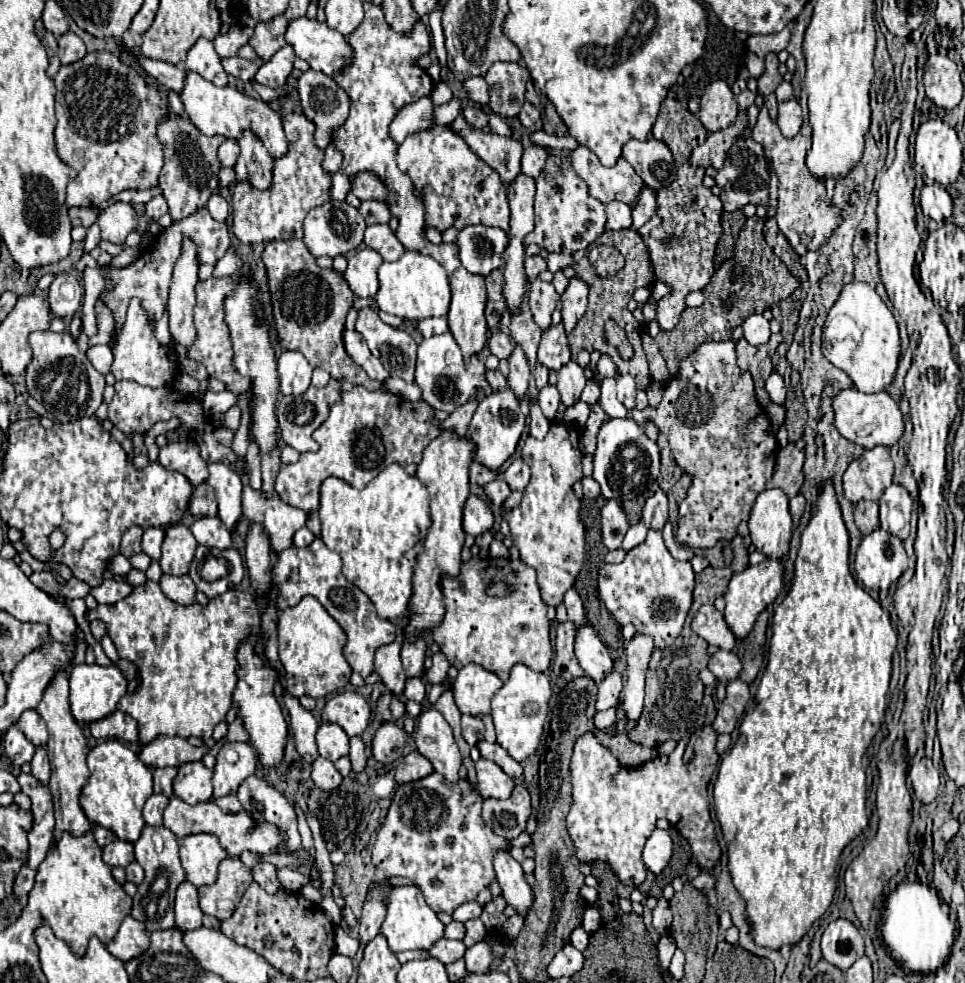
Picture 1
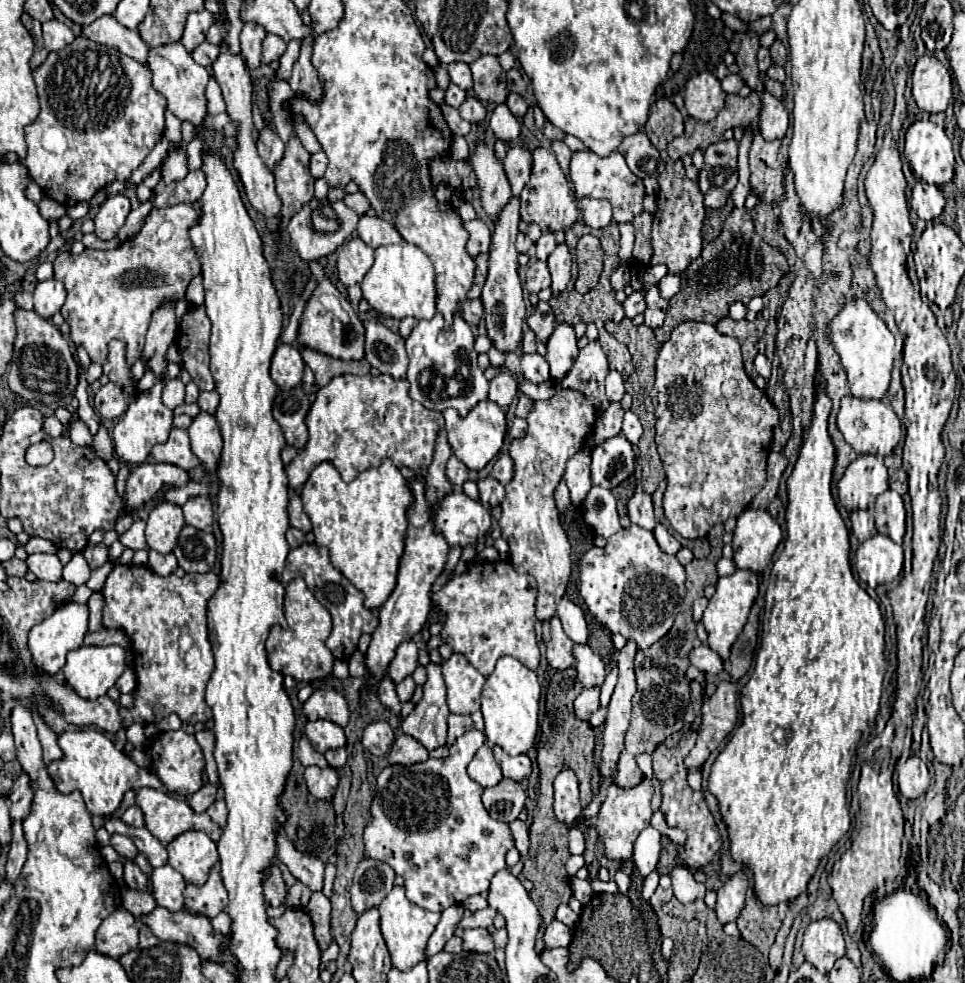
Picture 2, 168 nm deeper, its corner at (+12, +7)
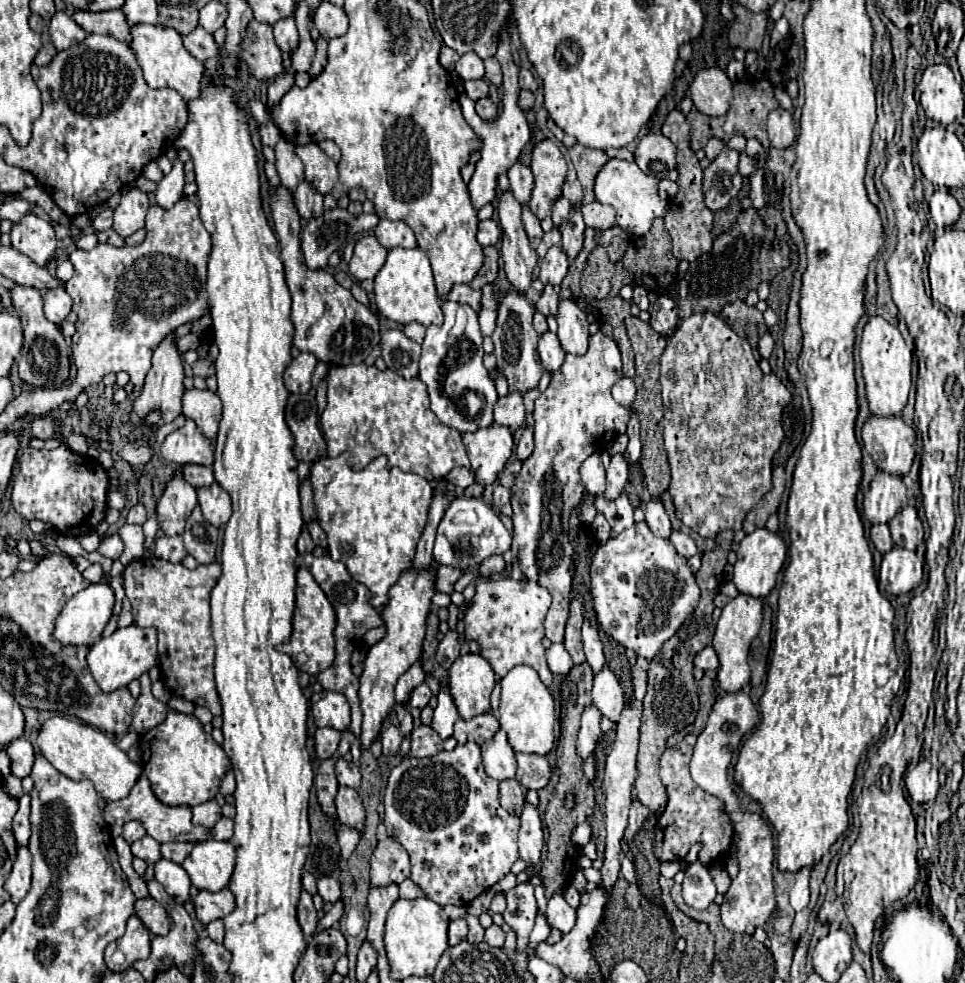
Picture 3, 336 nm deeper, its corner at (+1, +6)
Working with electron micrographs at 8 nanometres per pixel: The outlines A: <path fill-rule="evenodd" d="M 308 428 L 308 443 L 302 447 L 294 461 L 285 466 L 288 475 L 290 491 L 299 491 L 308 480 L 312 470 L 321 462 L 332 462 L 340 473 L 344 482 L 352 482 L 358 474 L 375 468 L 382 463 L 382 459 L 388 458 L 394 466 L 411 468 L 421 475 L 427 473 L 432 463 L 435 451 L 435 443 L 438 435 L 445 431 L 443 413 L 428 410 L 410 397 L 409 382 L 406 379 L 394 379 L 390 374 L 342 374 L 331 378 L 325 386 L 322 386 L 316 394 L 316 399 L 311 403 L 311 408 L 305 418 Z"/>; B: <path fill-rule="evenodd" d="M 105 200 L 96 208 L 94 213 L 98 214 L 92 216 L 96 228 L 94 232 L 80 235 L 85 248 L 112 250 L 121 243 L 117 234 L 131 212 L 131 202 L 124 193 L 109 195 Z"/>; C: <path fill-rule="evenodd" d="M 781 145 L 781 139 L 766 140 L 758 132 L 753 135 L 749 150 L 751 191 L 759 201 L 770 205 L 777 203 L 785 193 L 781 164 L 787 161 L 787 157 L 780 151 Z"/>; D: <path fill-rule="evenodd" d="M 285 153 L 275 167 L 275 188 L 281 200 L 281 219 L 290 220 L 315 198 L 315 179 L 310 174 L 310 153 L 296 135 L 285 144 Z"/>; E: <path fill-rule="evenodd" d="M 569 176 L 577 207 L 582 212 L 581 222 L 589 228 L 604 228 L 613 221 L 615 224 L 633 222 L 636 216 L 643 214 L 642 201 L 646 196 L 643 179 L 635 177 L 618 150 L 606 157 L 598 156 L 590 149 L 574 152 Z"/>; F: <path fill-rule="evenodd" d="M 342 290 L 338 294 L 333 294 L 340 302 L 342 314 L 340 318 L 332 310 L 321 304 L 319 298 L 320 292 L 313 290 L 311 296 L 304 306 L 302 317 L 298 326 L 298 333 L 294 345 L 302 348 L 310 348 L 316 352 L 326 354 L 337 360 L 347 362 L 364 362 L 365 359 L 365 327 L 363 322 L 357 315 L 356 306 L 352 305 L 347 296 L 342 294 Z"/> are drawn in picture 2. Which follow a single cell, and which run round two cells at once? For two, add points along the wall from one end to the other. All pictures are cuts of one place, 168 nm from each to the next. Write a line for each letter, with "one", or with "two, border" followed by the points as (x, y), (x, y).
A: one
B: two, border (92, 233), (95, 233), (102, 239), (116, 237)
C: one
D: one
E: two, border (577, 197), (604, 198), (611, 206), (611, 218), (613, 220)
F: one

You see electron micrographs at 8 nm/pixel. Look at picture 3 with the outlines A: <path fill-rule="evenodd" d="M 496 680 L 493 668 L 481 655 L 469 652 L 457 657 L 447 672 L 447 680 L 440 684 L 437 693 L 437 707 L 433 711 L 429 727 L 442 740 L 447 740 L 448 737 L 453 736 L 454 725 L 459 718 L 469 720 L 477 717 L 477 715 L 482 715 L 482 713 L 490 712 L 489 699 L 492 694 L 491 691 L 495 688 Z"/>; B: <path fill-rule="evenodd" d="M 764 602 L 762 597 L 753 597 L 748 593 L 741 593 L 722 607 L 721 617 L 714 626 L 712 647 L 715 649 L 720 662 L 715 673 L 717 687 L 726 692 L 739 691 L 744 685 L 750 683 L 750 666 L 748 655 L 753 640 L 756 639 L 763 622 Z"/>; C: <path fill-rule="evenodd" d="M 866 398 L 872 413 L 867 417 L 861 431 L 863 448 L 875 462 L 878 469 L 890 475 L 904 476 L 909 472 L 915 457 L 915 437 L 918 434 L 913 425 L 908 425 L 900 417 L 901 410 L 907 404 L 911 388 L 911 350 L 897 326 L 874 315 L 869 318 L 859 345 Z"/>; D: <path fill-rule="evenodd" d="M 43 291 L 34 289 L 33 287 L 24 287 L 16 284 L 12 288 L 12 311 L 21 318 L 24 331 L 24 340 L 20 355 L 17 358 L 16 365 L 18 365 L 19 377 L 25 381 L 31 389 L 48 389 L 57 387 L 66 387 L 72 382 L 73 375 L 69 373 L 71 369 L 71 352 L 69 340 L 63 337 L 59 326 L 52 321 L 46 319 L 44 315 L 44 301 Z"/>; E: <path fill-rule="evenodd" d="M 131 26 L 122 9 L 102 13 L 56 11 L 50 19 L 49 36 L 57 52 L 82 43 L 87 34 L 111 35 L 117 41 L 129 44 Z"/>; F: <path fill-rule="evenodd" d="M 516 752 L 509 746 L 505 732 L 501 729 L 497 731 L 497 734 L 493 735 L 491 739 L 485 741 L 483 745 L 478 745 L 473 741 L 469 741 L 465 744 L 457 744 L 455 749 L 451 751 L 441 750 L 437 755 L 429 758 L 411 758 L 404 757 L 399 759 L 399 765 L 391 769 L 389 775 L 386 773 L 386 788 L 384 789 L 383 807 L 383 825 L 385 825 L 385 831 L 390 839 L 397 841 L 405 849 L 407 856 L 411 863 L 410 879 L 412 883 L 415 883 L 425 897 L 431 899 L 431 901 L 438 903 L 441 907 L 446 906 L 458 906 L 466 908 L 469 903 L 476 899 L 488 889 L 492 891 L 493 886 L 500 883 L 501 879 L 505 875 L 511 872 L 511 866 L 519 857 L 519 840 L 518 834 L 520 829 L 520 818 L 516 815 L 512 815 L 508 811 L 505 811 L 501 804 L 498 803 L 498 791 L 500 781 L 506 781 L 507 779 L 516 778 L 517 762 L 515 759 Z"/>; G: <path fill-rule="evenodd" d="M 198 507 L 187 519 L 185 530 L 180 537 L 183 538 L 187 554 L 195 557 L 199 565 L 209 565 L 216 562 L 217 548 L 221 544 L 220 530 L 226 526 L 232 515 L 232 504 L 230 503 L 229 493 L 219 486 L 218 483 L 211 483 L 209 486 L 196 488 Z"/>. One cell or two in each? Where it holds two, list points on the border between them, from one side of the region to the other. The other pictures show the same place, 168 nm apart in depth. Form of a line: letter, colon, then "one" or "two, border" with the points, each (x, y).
A: two, border (447, 678), (448, 692), (454, 701), (460, 717)
B: one
C: two, border (872, 414), (886, 415), (899, 416)
D: one
E: two, border (71, 13), (71, 17), (88, 33)
F: two, border (480, 746), (481, 765), (484, 772), (499, 781)
G: two, border (198, 505), (201, 514), (220, 529)

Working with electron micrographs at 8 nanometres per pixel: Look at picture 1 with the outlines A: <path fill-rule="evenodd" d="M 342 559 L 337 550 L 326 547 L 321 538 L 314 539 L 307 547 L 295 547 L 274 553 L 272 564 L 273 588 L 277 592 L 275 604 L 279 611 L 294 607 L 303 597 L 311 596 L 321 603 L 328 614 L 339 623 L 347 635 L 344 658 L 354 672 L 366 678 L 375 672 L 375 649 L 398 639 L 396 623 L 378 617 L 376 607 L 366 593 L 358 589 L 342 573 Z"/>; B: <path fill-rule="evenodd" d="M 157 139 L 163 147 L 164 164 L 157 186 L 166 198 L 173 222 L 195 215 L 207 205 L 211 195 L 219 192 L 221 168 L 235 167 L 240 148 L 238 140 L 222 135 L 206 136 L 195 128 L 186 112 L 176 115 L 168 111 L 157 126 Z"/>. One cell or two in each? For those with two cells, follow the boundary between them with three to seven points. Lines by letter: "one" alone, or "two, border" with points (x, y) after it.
A: one
B: two, border (225, 138), (217, 149), (217, 156), (221, 167)

